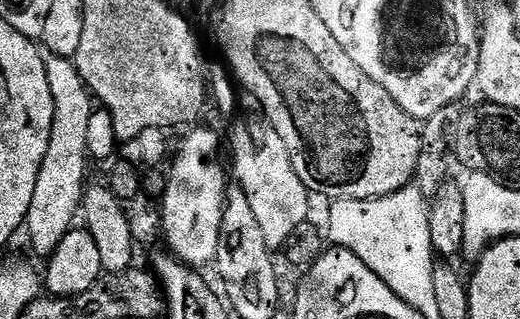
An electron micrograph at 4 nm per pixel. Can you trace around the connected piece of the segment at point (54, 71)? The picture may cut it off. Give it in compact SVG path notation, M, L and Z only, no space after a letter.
M48 54L44 58L45 77L49 77L49 93L53 99L53 129L49 137L49 149L45 161L41 161L41 173L37 173L37 189L33 189L33 201L27 214L25 232L31 238L31 247L42 257L49 257L61 245L65 233L72 230L75 214L80 214L83 192L87 179L87 142L89 141L89 117L93 110L93 96L79 75L74 62Z

